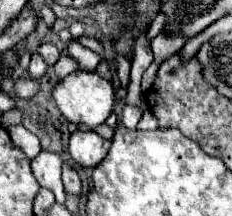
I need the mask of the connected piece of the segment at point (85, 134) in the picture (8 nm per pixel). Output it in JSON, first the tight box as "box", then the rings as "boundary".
{"box":[68,130,110,168],"boundary":[[[76,130],[70,136],[68,150],[76,164],[80,164],[84,168],[94,168],[106,158],[106,154],[110,150],[110,140],[104,140],[102,136],[98,136],[92,130]]]}

